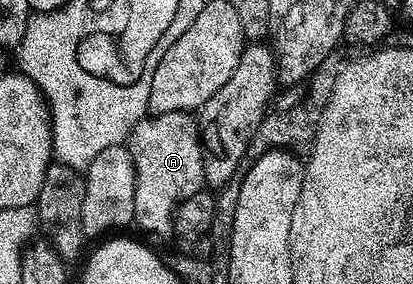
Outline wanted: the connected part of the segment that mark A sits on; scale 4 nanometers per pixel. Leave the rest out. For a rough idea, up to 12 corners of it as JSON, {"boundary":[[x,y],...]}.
{"boundary":[[146,116],[127,145],[133,222],[172,235],[206,185],[198,119]]}

